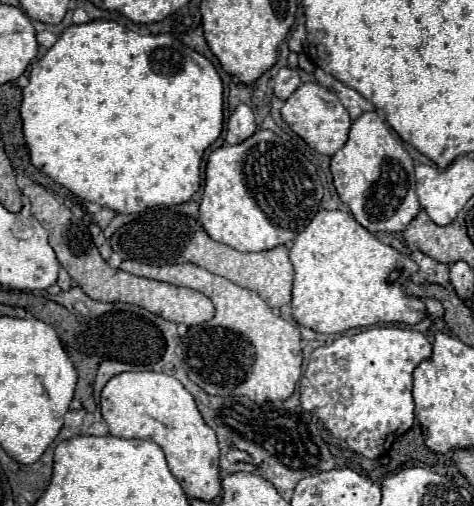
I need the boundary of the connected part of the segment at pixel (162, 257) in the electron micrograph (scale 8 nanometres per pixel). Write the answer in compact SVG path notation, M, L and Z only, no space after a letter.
M165 206L146 209L133 221L120 227L110 237L112 249L122 259L134 259L146 265L176 265L176 263L194 263L208 269L214 275L222 275L236 283L238 287L256 291L270 307L282 307L292 301L292 263L288 259L286 247L276 247L260 253L242 253L228 245L222 245L208 237L200 226L192 225L192 217L178 215Z

